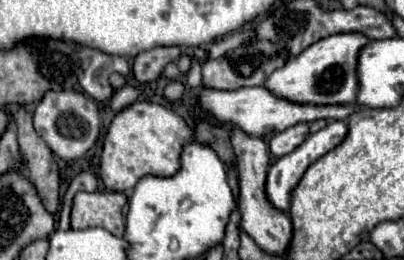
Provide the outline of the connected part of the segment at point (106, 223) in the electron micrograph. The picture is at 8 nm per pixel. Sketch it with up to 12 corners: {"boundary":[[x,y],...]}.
{"boundary":[[76,193],[72,229],[122,237],[126,193]]}

